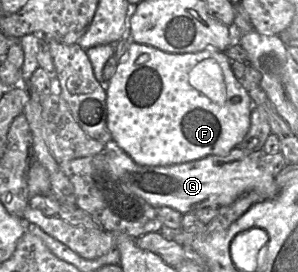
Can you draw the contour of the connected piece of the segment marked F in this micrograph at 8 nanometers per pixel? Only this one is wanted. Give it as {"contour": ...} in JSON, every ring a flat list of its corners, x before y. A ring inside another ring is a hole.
{"contour":[[130,43,127,60,118,64,117,69,111,79,106,83,106,109,107,109,107,128,111,134,112,141,116,146,125,152,135,163,141,166,169,166,182,164,185,162,199,160,208,156,225,156,243,140,250,126,250,113,254,108,252,100,240,81,231,72,231,61,223,52,217,50,202,50,194,53,167,53,149,45],[201,61,217,62,221,69,221,75,226,87,225,101,223,104,216,104,204,94,193,88,188,80,191,69],[233,97,239,97,238,103,232,103]]}

